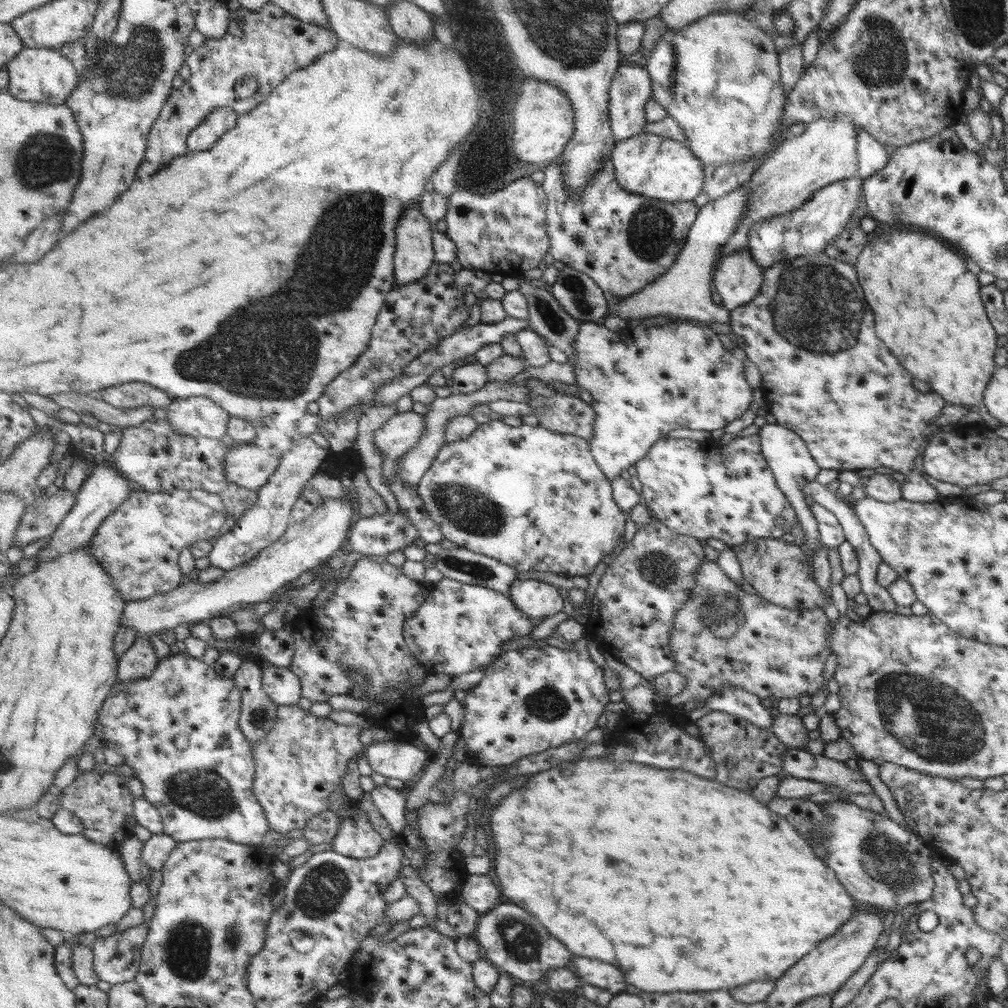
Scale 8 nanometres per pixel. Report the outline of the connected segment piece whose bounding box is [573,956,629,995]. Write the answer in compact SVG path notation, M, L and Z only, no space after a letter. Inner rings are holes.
M577 956L573 962L575 962L576 974L584 983L597 986L597 988L611 992L613 995L624 992L629 984L626 974L617 970L613 964L599 962L593 958L581 958L581 956Z

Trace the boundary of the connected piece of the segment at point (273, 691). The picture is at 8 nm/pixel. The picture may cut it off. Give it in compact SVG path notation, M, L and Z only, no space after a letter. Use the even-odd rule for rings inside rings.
M263 665L265 692L278 705L296 705L302 696L302 684L299 675L291 667Z

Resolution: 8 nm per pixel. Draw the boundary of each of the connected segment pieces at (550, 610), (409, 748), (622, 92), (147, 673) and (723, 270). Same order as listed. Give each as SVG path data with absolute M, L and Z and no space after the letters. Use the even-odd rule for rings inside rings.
M517 580L510 589L515 606L529 618L545 620L563 610L564 592L541 580Z
M393 738L388 741L374 742L367 746L364 754L373 771L387 778L402 780L405 784L413 783L432 759L432 757L427 757L427 754L423 750L419 750L417 746Z
M629 64L620 67L610 89L610 121L617 141L633 138L646 128L646 105L653 97L652 88L652 78L645 67Z
M149 638L137 639L132 648L121 657L118 668L119 681L127 684L141 678L151 678L159 662L160 659L157 658Z
M747 247L721 255L713 272L713 286L722 298L722 308L731 312L762 292L763 268L753 261Z

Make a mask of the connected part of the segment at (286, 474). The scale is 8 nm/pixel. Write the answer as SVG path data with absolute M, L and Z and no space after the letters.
M305 438L299 446L285 452L277 471L271 475L265 486L259 490L260 497L256 506L241 516L237 525L225 536L219 536L216 544L209 554L213 566L225 571L233 570L235 567L252 561L265 548L280 541L291 524L292 509L310 480L315 476L321 466L324 466L327 458L330 458L330 449L319 446L315 440Z

